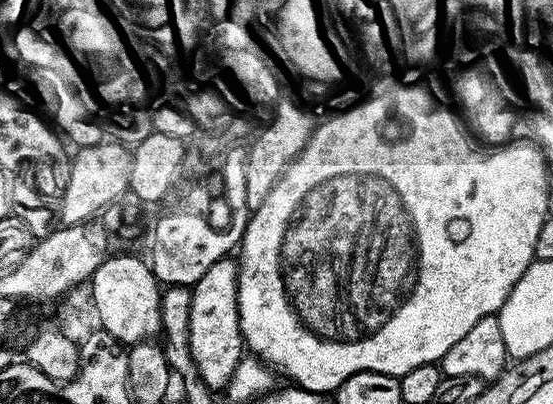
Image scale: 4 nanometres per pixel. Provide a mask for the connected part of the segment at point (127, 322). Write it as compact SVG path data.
M117 253L106 258L91 278L91 303L93 299L93 307L101 318L100 326L126 345L152 340L153 334L156 336L161 330L162 288L153 276L152 266L129 254Z

